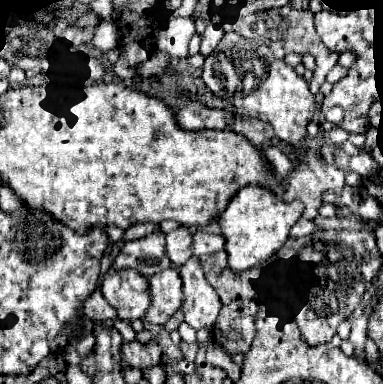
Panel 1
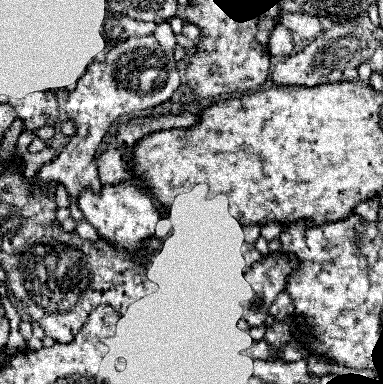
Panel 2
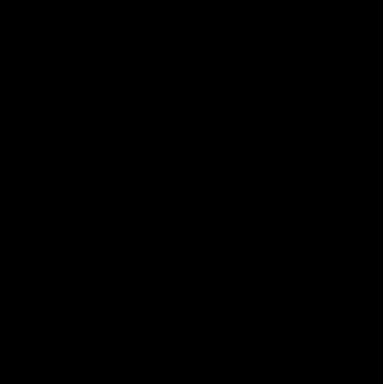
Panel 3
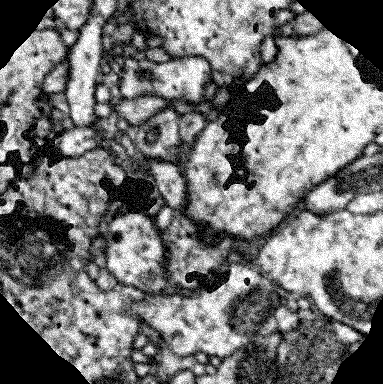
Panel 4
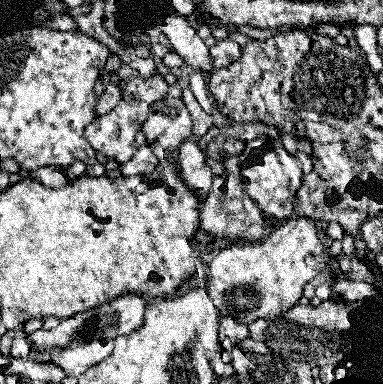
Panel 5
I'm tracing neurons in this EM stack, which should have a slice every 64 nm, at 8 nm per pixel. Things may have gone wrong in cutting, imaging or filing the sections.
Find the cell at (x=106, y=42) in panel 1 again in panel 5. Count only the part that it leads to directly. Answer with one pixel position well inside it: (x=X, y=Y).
(x=72, y=361)

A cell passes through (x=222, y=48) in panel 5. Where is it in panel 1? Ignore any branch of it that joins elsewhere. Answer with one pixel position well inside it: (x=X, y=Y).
(x=200, y=304)

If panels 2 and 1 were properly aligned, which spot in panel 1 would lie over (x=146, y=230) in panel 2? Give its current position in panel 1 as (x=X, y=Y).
(x=236, y=230)

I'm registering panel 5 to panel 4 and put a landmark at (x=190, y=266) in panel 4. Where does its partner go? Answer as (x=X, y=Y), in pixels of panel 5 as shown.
(x=243, y=223)

